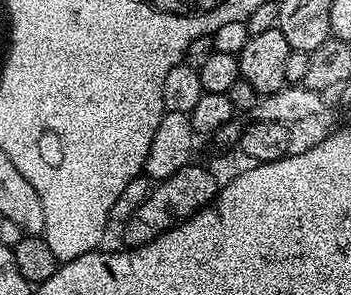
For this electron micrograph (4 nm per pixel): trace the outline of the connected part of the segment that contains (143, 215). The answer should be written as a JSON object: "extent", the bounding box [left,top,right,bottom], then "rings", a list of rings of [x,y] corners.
{"extent":[120,164,220,248],"rings":[[[191,164],[180,168],[176,176],[168,176],[151,189],[144,204],[140,204],[140,208],[136,208],[136,212],[132,212],[132,216],[128,216],[128,220],[121,223],[120,228],[126,231],[125,236],[120,238],[123,247],[133,248],[148,244],[156,240],[156,236],[160,236],[165,230],[178,225],[185,218],[191,218],[197,210],[203,210],[205,206],[213,203],[218,197],[220,183],[214,178],[209,168],[205,165],[198,165]]]}

